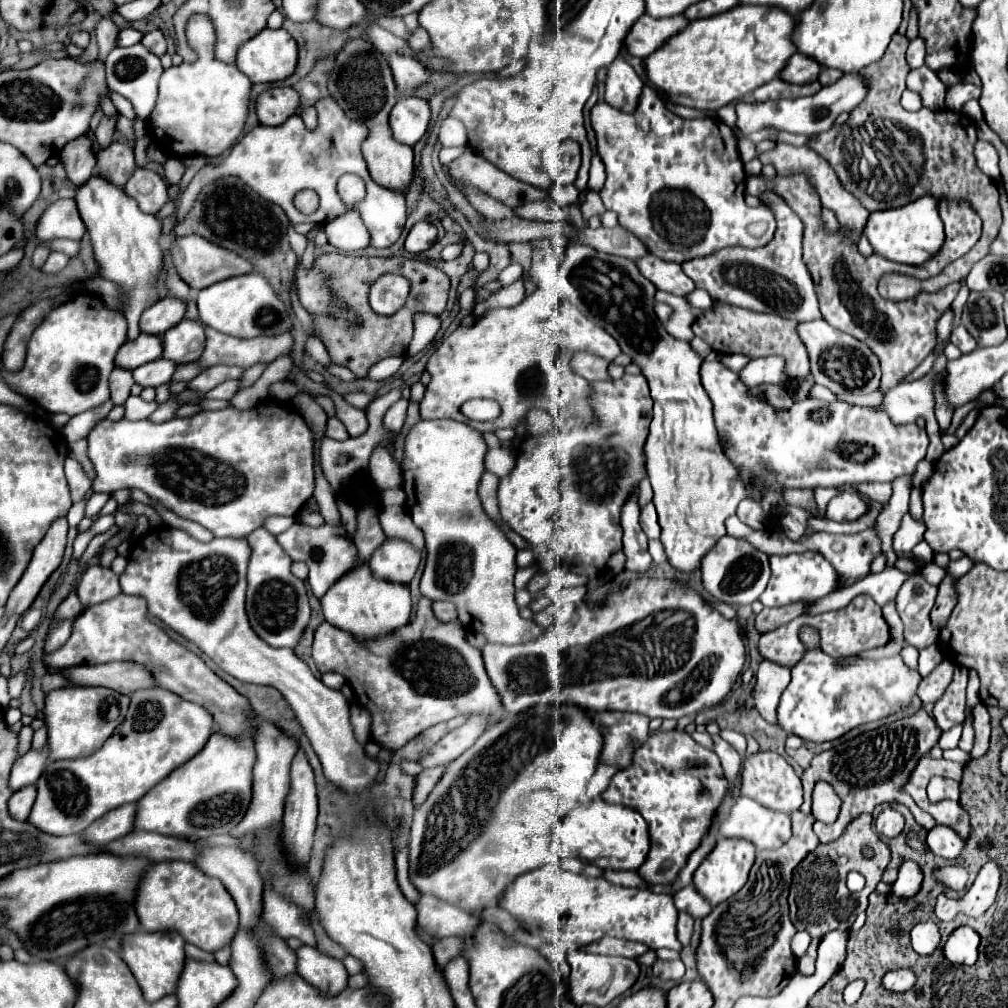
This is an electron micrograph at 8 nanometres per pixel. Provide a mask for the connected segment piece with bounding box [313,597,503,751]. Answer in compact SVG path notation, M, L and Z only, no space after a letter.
M421 597L419 611L415 621L409 625L397 629L395 633L375 639L375 641L361 641L331 623L321 623L314 633L313 660L319 673L335 671L341 673L349 685L353 687L357 701L371 713L371 741L375 741L383 749L397 751L407 741L411 741L415 735L419 735L423 729L437 725L441 721L449 721L457 715L473 715L481 713L489 719L487 725L497 723L503 717L503 705L493 693L493 685L485 673L481 651L471 647L465 639L465 629L459 623L459 619L443 623L433 615L431 599Z

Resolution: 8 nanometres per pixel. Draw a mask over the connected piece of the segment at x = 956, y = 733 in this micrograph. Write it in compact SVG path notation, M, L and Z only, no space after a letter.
M957 725L957 727L949 729L947 733L943 733L941 739L939 739L939 747L941 749L953 749L953 747L957 747L959 737L961 737L961 729L963 729L963 725Z

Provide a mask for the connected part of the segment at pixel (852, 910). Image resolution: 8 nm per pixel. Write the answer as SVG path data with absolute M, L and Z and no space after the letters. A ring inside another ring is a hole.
M869 813L859 815L855 821L849 823L849 827L845 829L845 833L843 833L837 841L827 843L827 845L819 845L815 851L811 851L811 853L809 853L809 855L797 865L797 869L795 869L795 873L793 873L791 895L789 895L791 921L793 921L793 925L797 927L797 931L807 931L807 933L811 935L811 939L813 939L809 951L807 951L803 957L797 959L797 971L803 973L803 975L811 975L811 973L815 971L817 945L819 945L819 941L823 939L823 935L825 935L827 931L833 931L833 929L849 931L849 927L853 925L853 921L857 919L857 915L865 911L865 907L867 907L867 897L871 895L871 891L875 891L877 883L879 883L881 877L883 877L883 871L885 871L885 867L887 867L887 863L889 863L891 853L889 853L889 847L887 847L887 845L879 839L879 835L871 829L871 821L873 821L873 819L871 819ZM863 845L871 845L871 847L873 847L873 851L875 851L875 857L873 857L873 859L865 859L865 857L861 855ZM849 871L859 871L859 873L867 879L867 885L865 885L865 889L863 889L861 893L851 893L851 891L847 889L847 885L845 885L845 877L847 877Z

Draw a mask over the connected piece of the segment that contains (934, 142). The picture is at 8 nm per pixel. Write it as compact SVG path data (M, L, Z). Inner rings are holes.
M895 33L883 59L879 59L879 63L867 65L861 71L865 77L869 77L871 91L863 103L851 111L851 117L845 125L841 125L839 135L825 139L823 133L819 133L811 135L807 141L807 147L819 153L819 157L823 157L833 167L841 185L869 211L903 207L931 193L937 199L967 197L973 203L975 211L981 215L981 239L967 255L953 261L941 275L917 280L897 273L885 274L879 282L878 291L883 298L893 301L911 299L921 291L936 292L947 283L961 281L971 271L971 267L989 253L989 247L1001 227L1001 207L995 181L983 175L975 165L975 125L961 113L951 113L947 109L931 111L923 107L917 113L911 113L901 107L899 99L905 89L905 77L909 73L909 65L905 61L907 45L907 37Z

